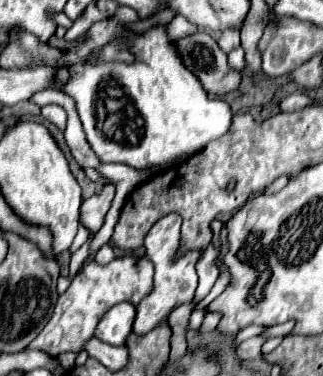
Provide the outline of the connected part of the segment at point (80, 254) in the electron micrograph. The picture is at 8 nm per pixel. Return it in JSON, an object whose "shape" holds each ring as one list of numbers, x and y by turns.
{"shape":[[89,235,89,239,71,255,71,277,81,269,81,265,83,265,83,261,87,259,87,255,89,255,89,247,91,247,91,243,93,243,93,235]]}

